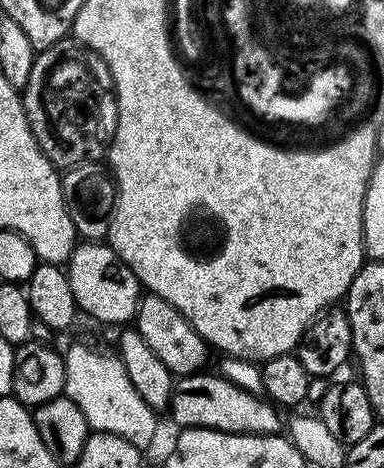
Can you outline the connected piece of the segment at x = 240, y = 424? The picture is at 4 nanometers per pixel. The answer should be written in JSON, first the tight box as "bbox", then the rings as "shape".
{"bbox":[169,371,280,434],"shape":[[[200,371],[183,375],[174,382],[169,414],[183,429],[216,429],[222,433],[278,434],[280,410],[262,396],[255,396],[237,388],[220,375],[210,377]]]}

